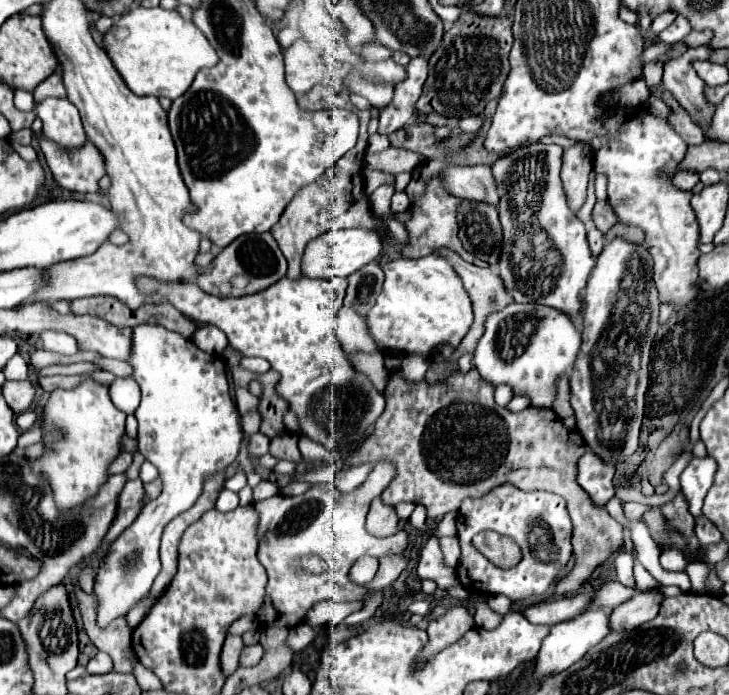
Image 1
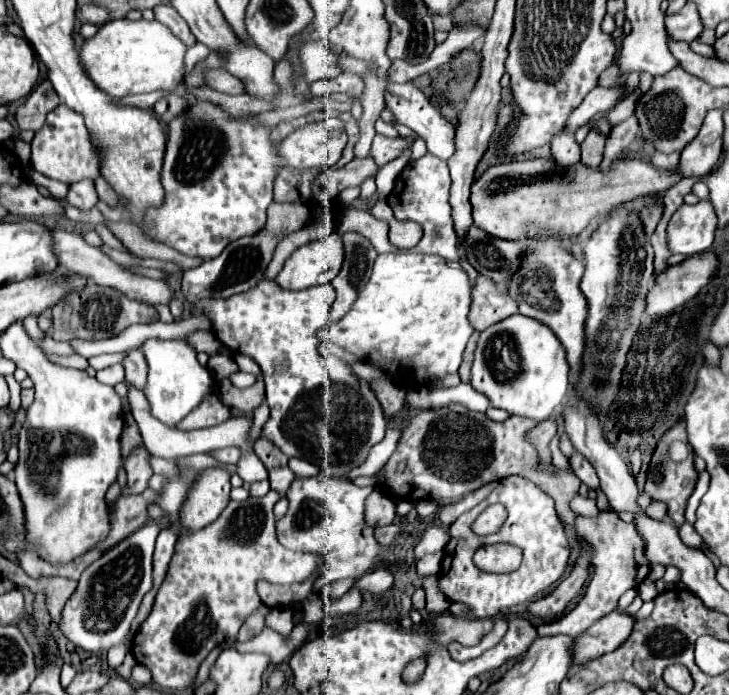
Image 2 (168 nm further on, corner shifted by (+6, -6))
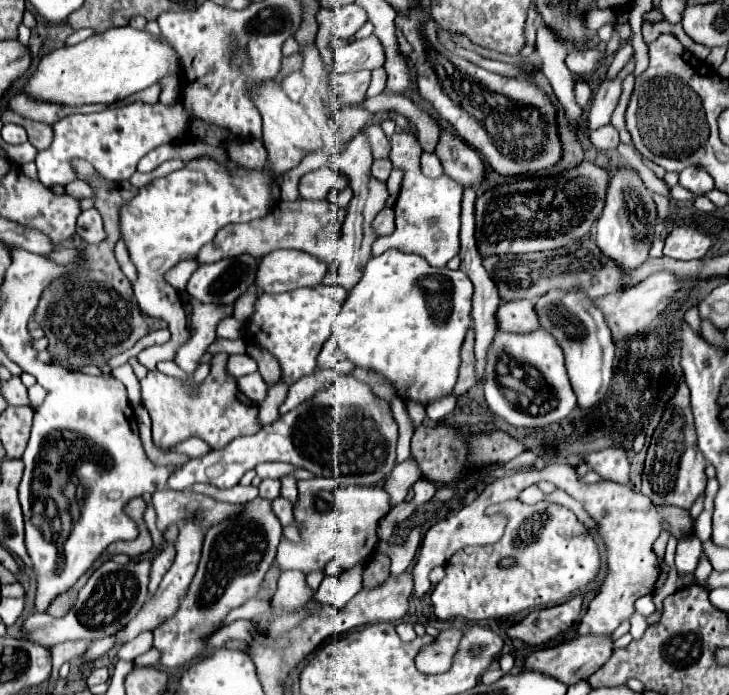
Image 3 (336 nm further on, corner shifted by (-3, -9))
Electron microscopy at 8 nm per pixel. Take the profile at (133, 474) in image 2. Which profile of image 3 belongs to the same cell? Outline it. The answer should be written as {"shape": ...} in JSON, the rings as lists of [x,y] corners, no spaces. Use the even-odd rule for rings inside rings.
{"shape":[[[216,353],[210,359],[210,375],[200,383],[200,393],[192,397],[180,379],[168,377],[158,370],[140,380],[142,403],[152,417],[152,439],[158,447],[170,447],[188,437],[204,439],[212,449],[222,449],[240,435],[252,435],[260,431],[258,405],[250,401],[236,385],[236,379],[226,371],[226,353]]]}

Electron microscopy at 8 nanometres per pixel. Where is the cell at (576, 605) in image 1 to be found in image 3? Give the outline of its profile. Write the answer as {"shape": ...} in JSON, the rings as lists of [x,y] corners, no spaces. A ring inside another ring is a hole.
{"shape":[[[550,463],[542,469],[530,469],[530,471],[516,471],[514,475],[506,475],[502,479],[496,479],[490,483],[478,497],[476,507],[486,509],[492,503],[500,503],[506,499],[516,499],[528,485],[538,485],[540,481],[550,481],[558,489],[564,489],[574,499],[582,501],[586,511],[600,523],[600,537],[606,545],[608,555],[608,575],[596,593],[596,597],[590,601],[586,615],[582,617],[578,625],[580,635],[610,635],[622,621],[628,621],[634,615],[634,601],[642,595],[648,595],[654,591],[654,583],[658,579],[658,559],[652,551],[652,543],[662,531],[662,521],[668,523],[670,533],[674,537],[690,535],[694,527],[694,517],[688,509],[680,507],[656,507],[648,497],[642,493],[634,493],[622,483],[614,481],[598,481],[594,485],[580,485],[576,477],[576,467],[566,463]]]}

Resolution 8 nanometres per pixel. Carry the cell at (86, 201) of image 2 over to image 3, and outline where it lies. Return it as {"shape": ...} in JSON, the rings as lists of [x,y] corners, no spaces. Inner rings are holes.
{"shape":[[[96,209],[82,211],[78,217],[78,235],[88,243],[88,245],[98,245],[106,241],[106,233],[102,227],[102,217]]]}

